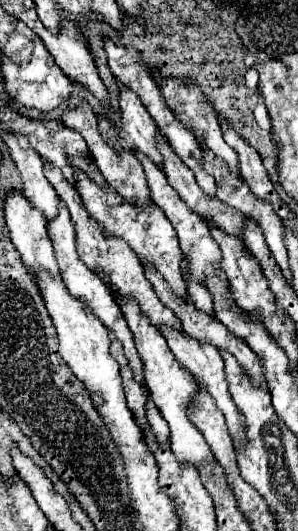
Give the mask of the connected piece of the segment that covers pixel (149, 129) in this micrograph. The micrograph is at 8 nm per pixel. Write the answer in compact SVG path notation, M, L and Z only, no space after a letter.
M121 88L119 106L121 106L121 114L123 114L119 138L131 140L137 152L145 154L151 162L155 162L155 166L159 170L163 170L163 154L161 154L159 142L157 142L157 128L149 116L149 112L143 108L141 100L133 92L127 92L127 88Z

